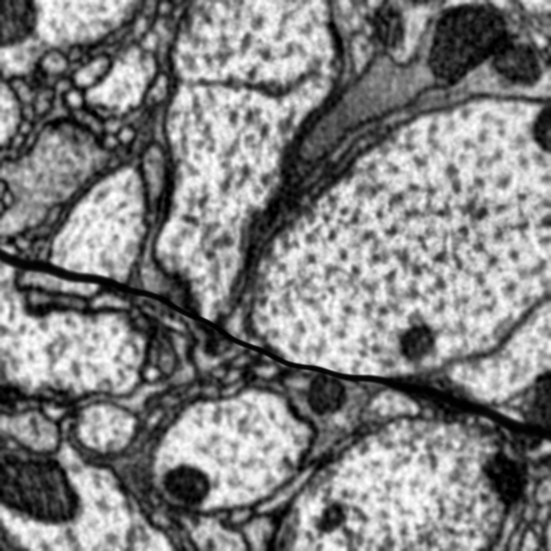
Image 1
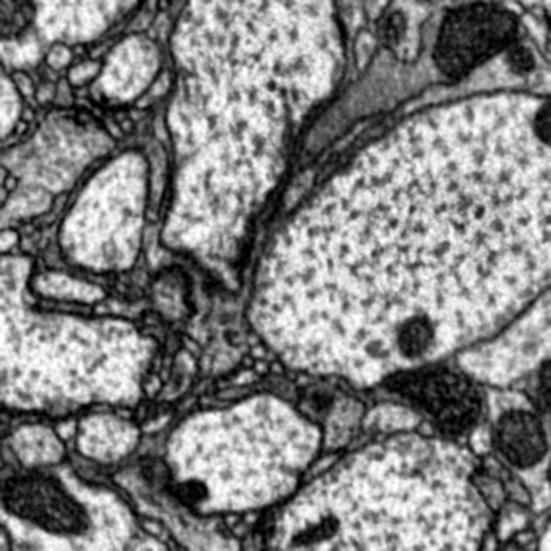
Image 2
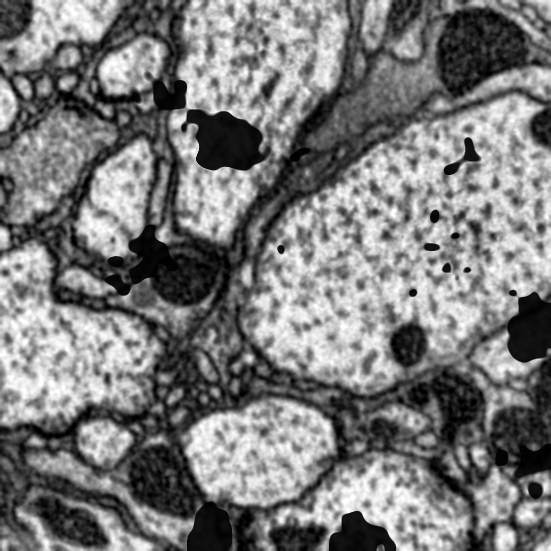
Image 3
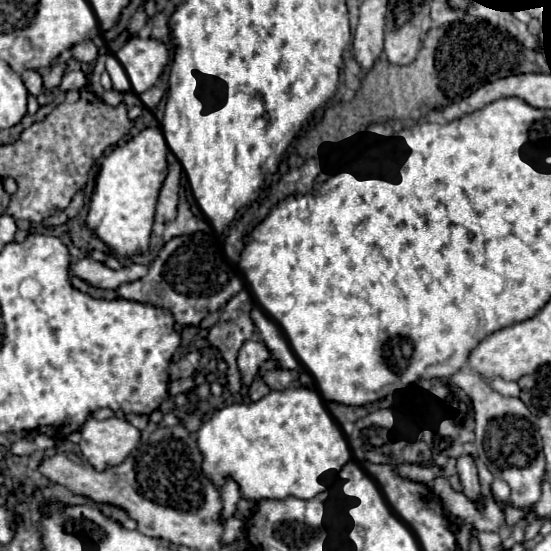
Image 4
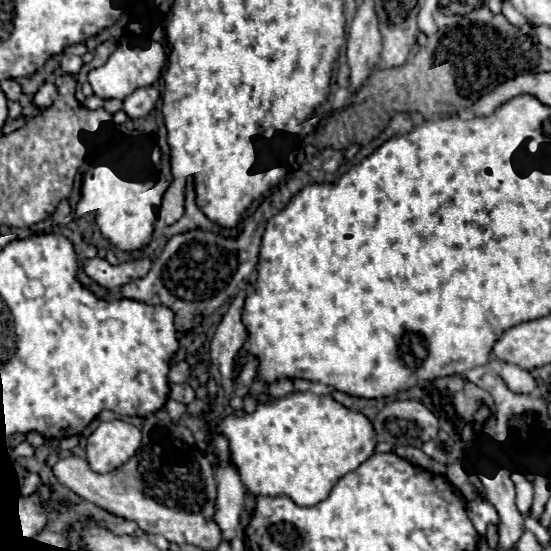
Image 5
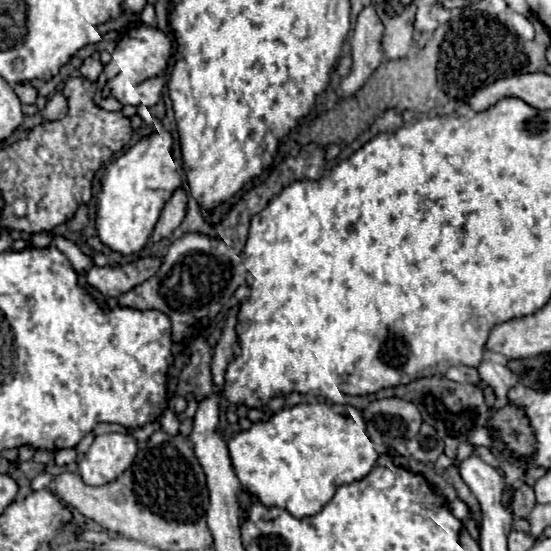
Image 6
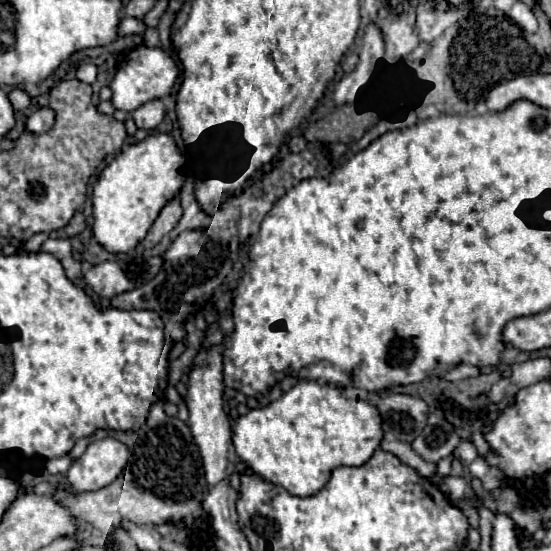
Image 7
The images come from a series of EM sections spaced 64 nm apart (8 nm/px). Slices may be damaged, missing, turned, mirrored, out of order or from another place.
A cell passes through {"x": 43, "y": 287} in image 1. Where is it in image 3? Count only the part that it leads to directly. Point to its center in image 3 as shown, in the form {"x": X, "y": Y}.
{"x": 79, "y": 280}

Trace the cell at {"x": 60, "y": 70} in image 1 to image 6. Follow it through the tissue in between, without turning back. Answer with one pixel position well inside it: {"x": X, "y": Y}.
{"x": 91, "y": 69}

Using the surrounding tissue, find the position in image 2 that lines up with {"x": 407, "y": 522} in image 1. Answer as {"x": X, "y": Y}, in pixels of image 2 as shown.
{"x": 405, "y": 529}

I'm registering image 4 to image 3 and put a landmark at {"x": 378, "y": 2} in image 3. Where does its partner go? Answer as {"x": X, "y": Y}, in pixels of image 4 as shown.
{"x": 374, "y": 4}

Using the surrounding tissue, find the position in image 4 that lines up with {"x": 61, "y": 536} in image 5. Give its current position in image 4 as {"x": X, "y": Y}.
{"x": 53, "y": 538}

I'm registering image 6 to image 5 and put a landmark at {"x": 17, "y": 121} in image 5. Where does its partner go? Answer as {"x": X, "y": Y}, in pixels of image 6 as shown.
{"x": 32, "y": 126}

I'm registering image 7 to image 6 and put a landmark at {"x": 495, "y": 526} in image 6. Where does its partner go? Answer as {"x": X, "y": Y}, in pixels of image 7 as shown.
{"x": 503, "y": 522}

